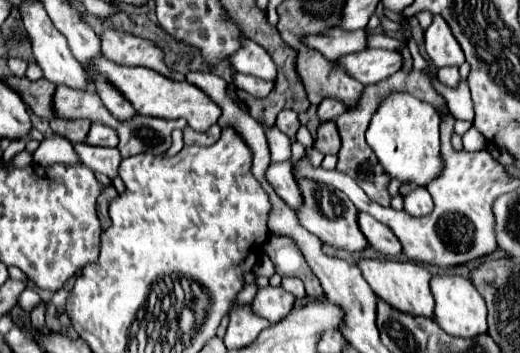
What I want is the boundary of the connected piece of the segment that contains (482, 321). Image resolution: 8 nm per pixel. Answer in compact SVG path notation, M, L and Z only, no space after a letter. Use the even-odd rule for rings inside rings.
M435 275L431 279L431 293L435 297L435 321L439 327L449 333L451 337L477 337L479 333L487 333L487 307L479 291L471 285L469 279L459 275Z

